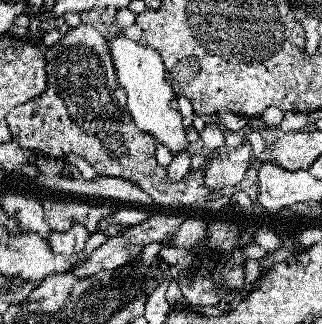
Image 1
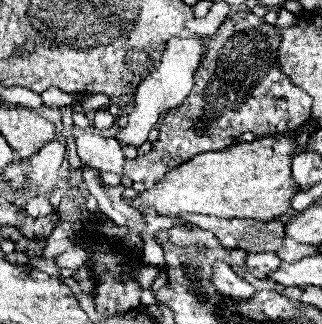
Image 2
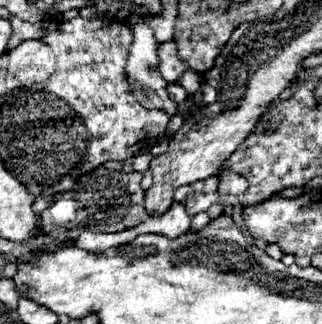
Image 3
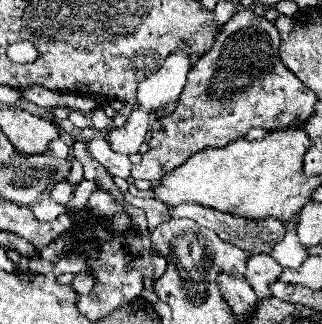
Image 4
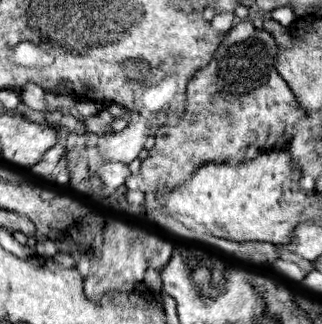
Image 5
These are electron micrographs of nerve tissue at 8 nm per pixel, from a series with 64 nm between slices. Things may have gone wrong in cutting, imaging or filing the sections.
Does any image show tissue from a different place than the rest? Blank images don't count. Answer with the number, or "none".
3

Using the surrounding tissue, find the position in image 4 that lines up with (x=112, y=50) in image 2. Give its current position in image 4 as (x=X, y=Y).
(x=114, y=48)

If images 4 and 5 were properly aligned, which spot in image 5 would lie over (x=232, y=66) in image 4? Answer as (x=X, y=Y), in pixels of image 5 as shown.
(x=230, y=77)

